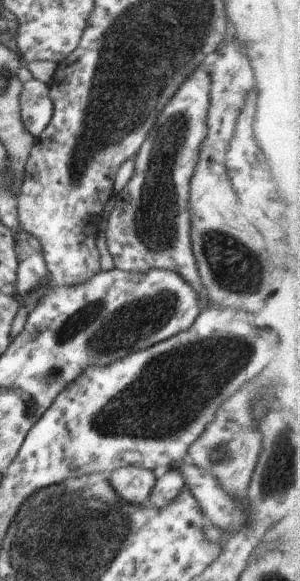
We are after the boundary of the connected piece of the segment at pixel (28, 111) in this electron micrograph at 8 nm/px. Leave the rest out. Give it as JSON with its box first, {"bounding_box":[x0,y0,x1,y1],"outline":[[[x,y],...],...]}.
{"bounding_box":[19,78,53,137],"outline":[[[30,78],[21,84],[19,114],[23,128],[33,137],[38,137],[52,117],[53,103],[49,98],[48,86]]]}

